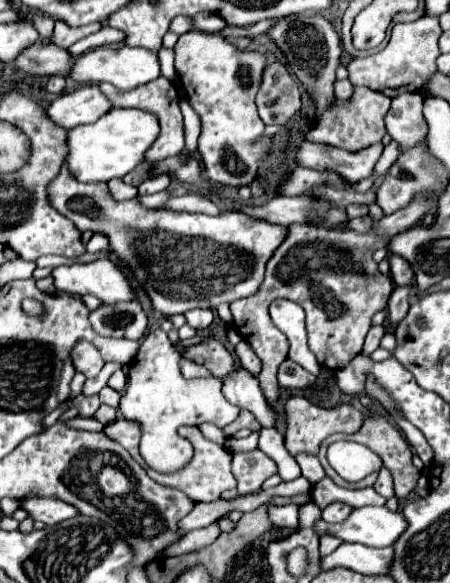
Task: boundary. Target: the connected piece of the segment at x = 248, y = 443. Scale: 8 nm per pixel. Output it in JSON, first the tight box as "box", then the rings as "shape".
{"box":[226,432,258,452],"shape":[[[252,432],[248,438],[242,438],[242,440],[234,440],[234,438],[226,440],[226,448],[232,452],[248,452],[248,450],[254,450],[256,446],[258,446],[258,432]]]}

